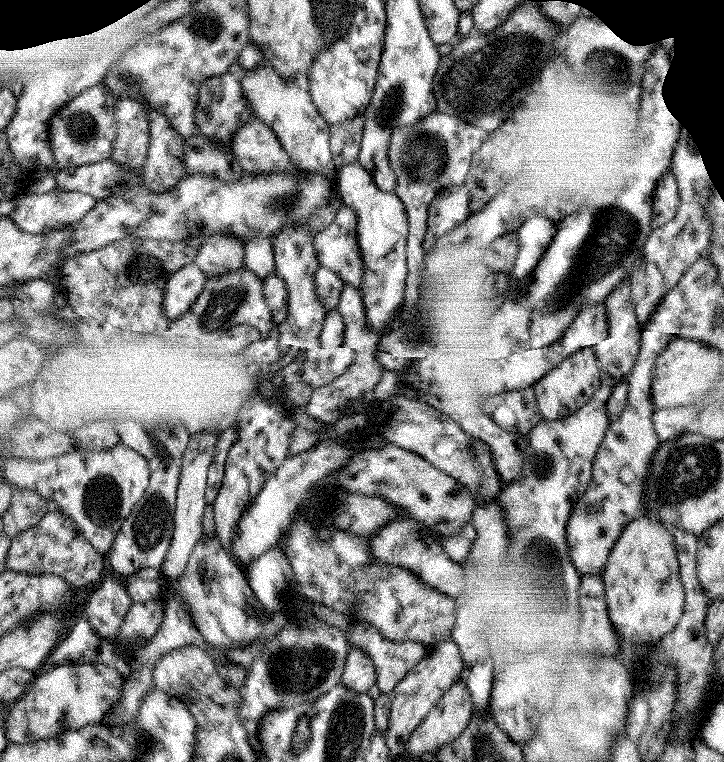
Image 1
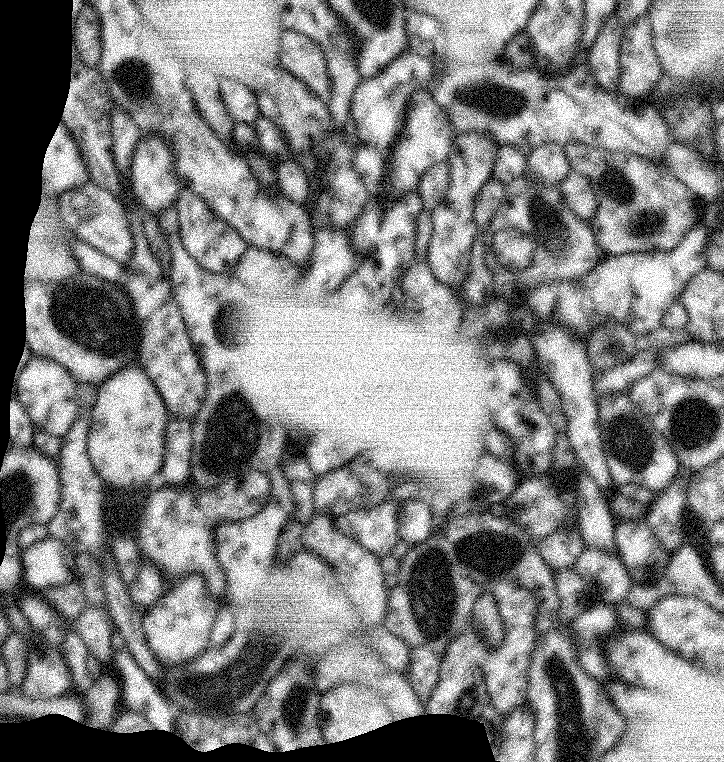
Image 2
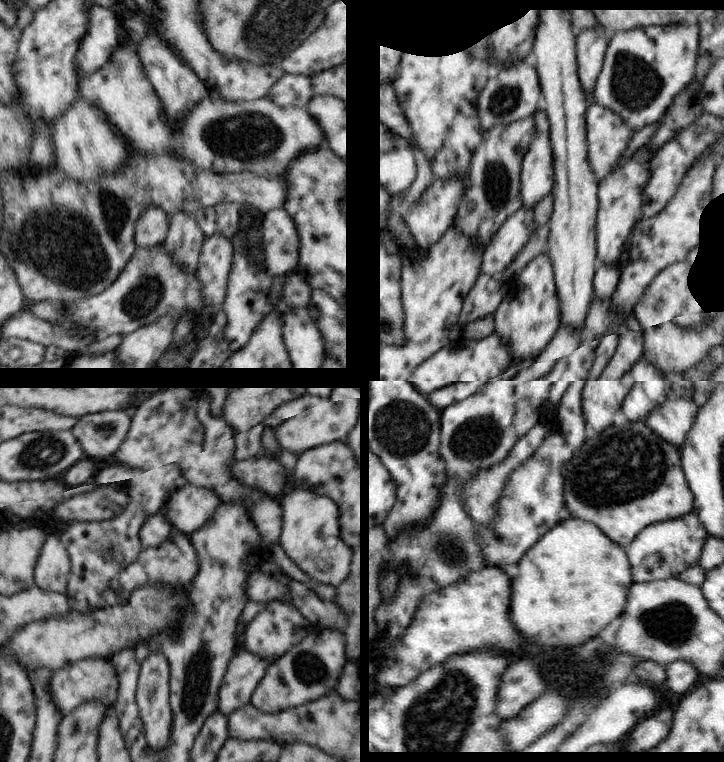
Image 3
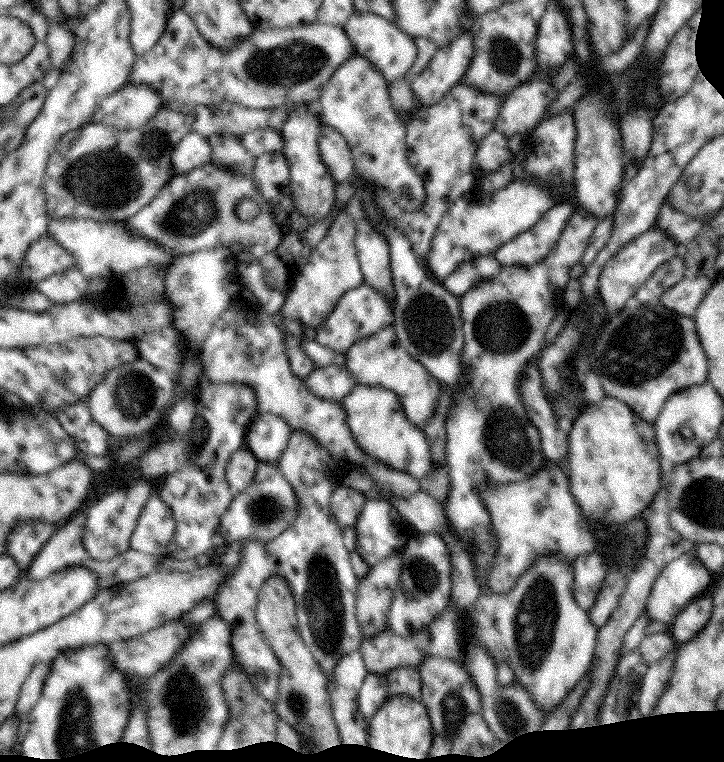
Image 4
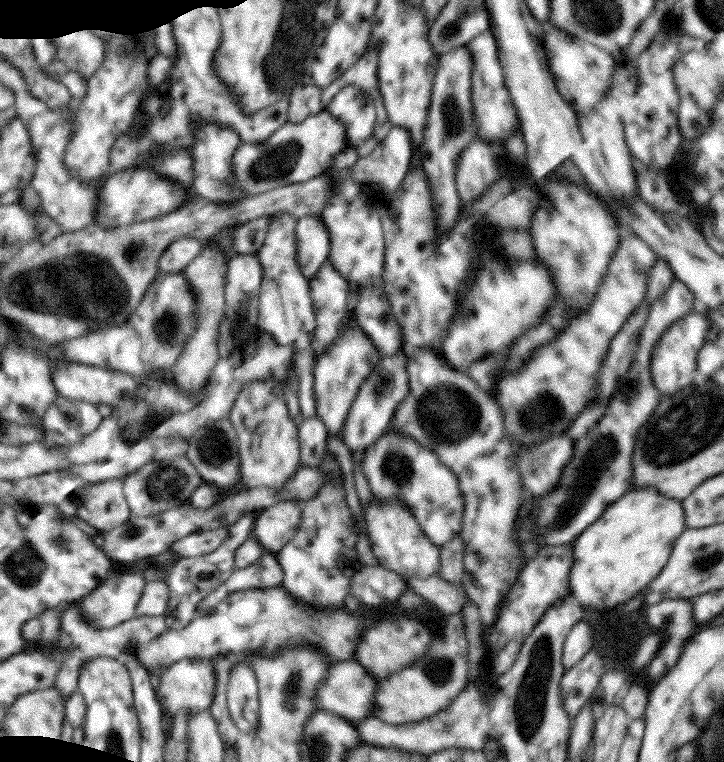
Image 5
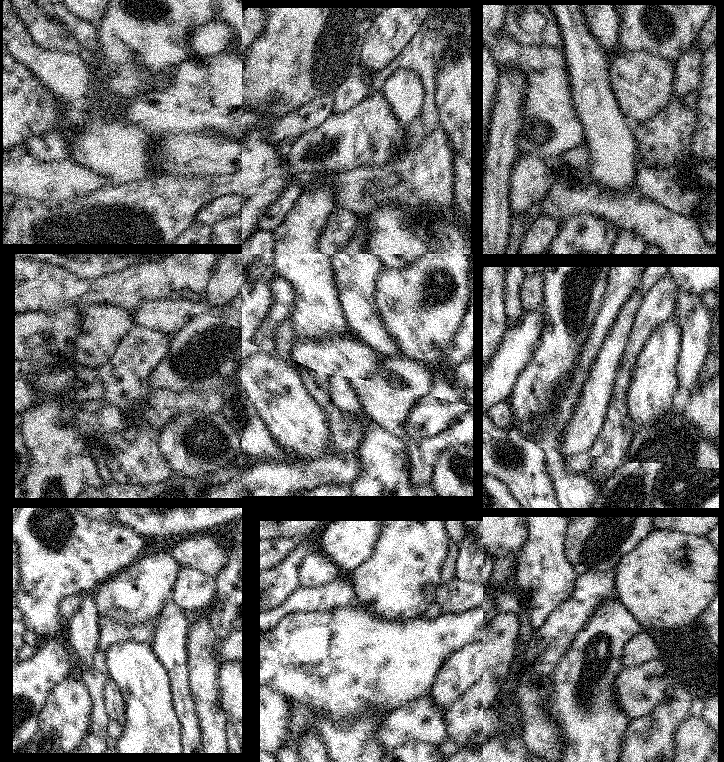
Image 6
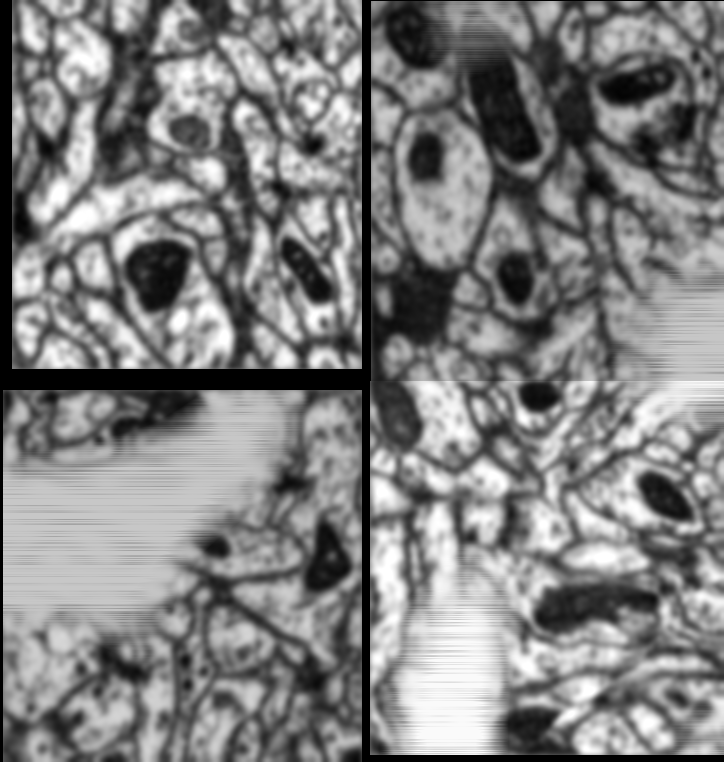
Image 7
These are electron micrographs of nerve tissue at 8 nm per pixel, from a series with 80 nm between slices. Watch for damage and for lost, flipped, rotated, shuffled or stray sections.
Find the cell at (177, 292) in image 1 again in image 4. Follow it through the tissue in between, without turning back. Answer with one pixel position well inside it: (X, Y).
(194, 151)

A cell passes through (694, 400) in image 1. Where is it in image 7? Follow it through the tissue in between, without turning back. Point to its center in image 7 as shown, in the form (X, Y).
(60, 361)

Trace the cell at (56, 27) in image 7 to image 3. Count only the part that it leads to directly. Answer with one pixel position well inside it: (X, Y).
(608, 139)

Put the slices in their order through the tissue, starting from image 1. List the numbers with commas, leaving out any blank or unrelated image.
1, 2, 4, 3, 5, 6, 7

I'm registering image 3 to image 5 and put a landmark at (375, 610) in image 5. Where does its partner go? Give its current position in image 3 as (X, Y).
(275, 605)

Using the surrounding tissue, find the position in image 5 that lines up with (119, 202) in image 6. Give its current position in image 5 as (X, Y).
(88, 250)

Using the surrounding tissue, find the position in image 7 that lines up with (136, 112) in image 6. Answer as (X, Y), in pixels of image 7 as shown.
(546, 486)

